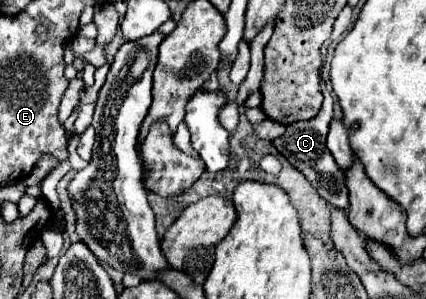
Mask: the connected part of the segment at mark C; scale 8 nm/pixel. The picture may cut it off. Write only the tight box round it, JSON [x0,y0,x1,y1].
[272,92,348,210]

